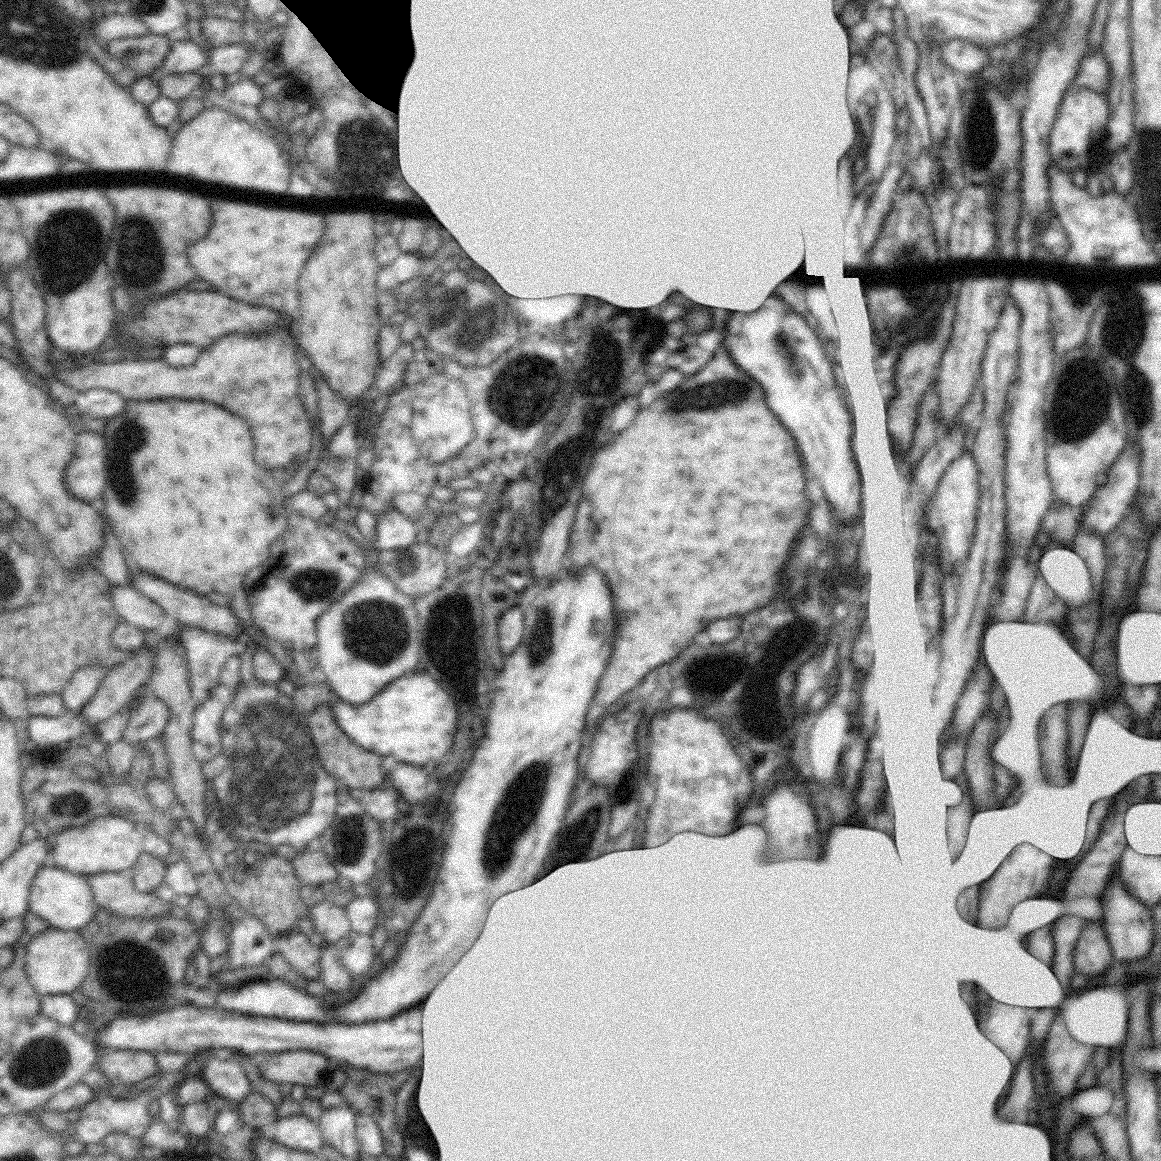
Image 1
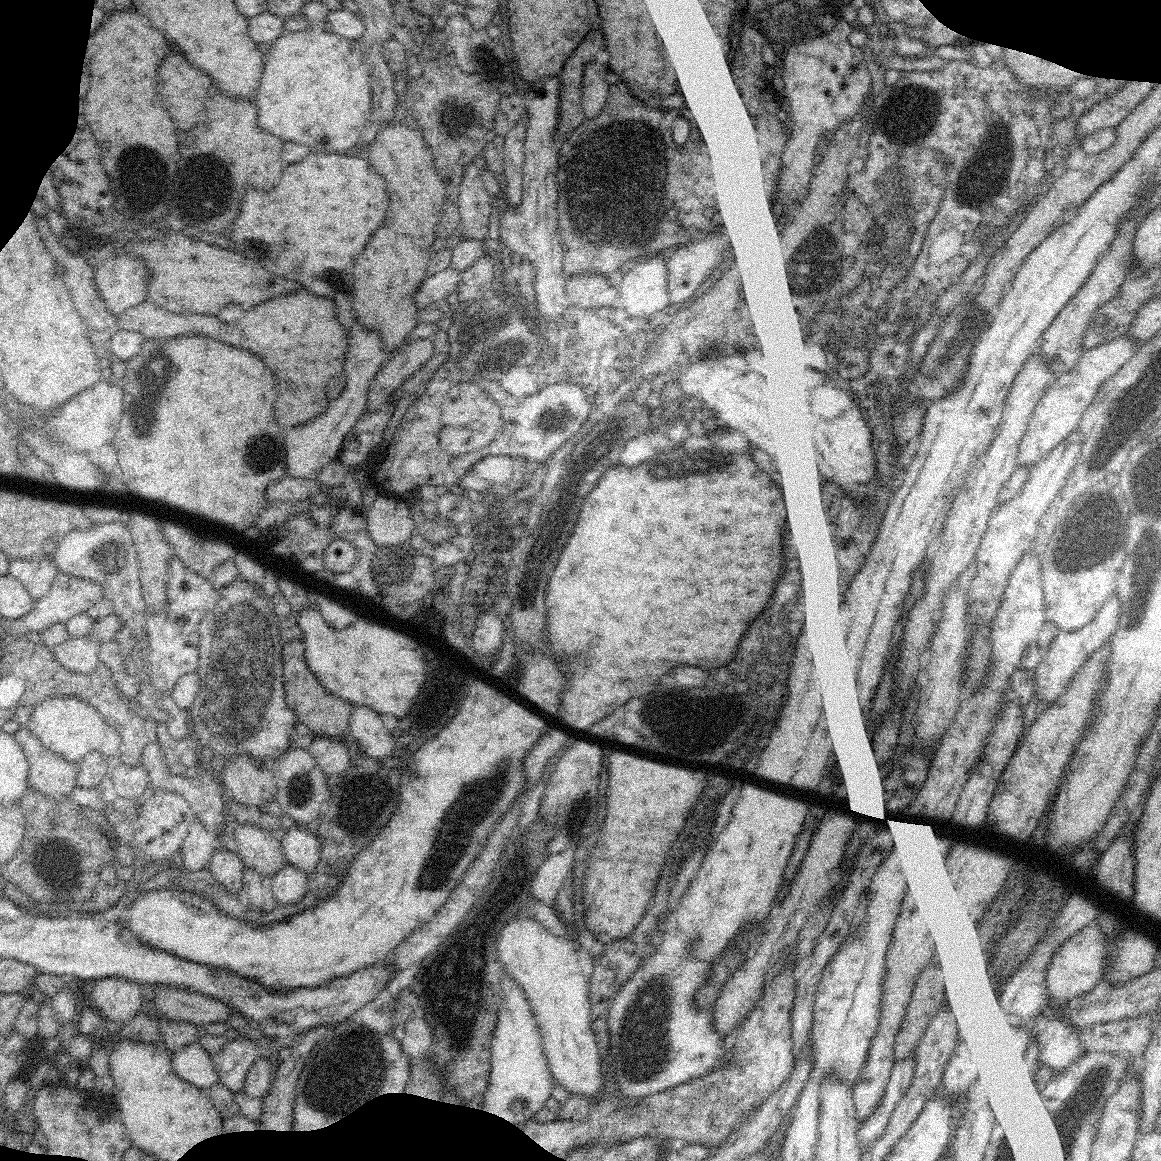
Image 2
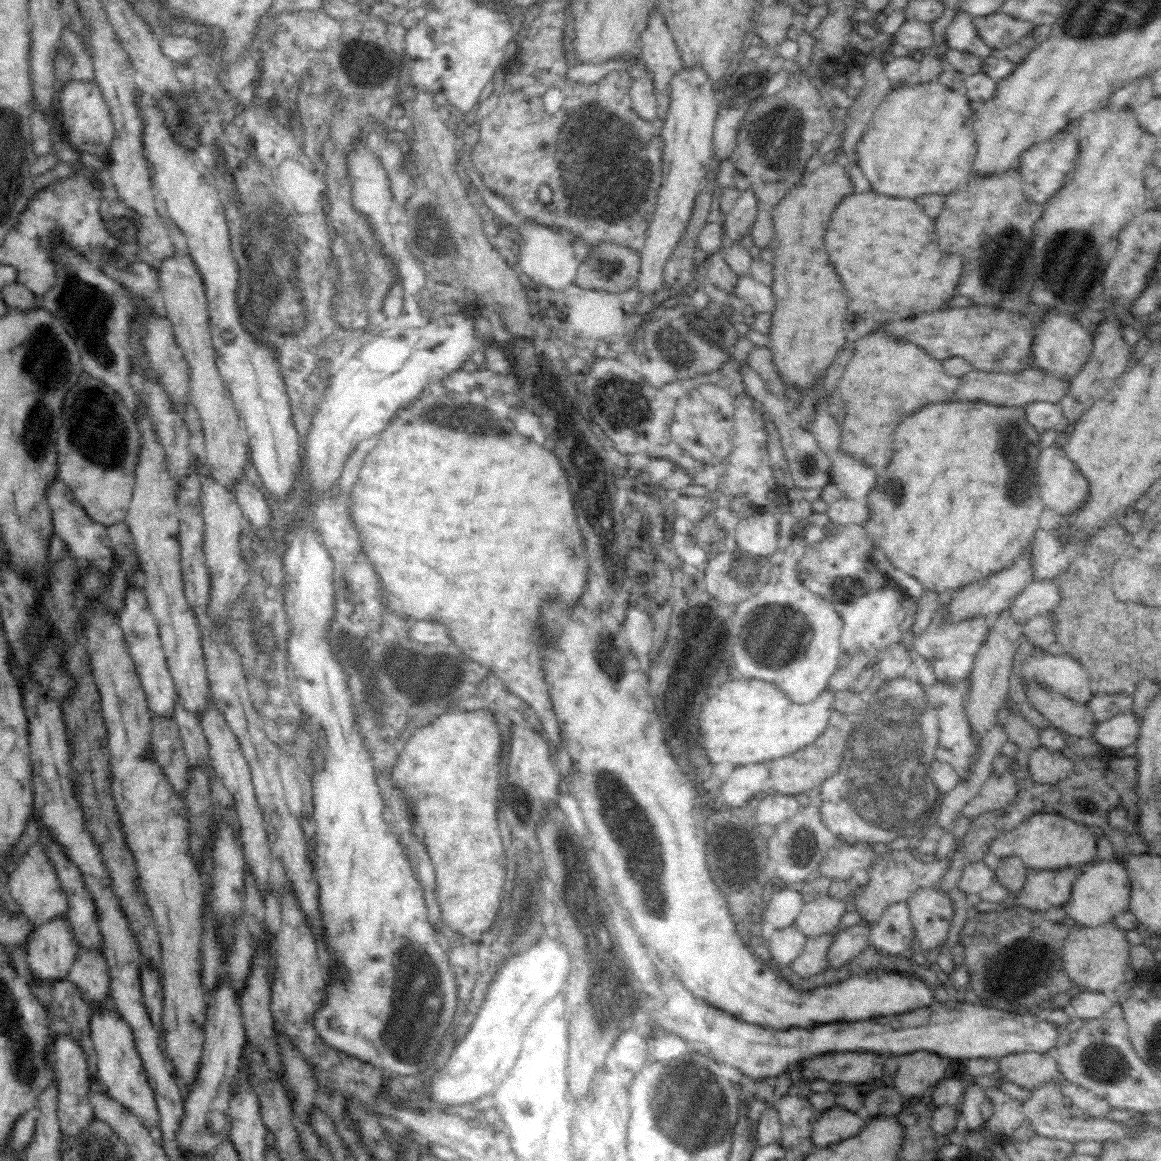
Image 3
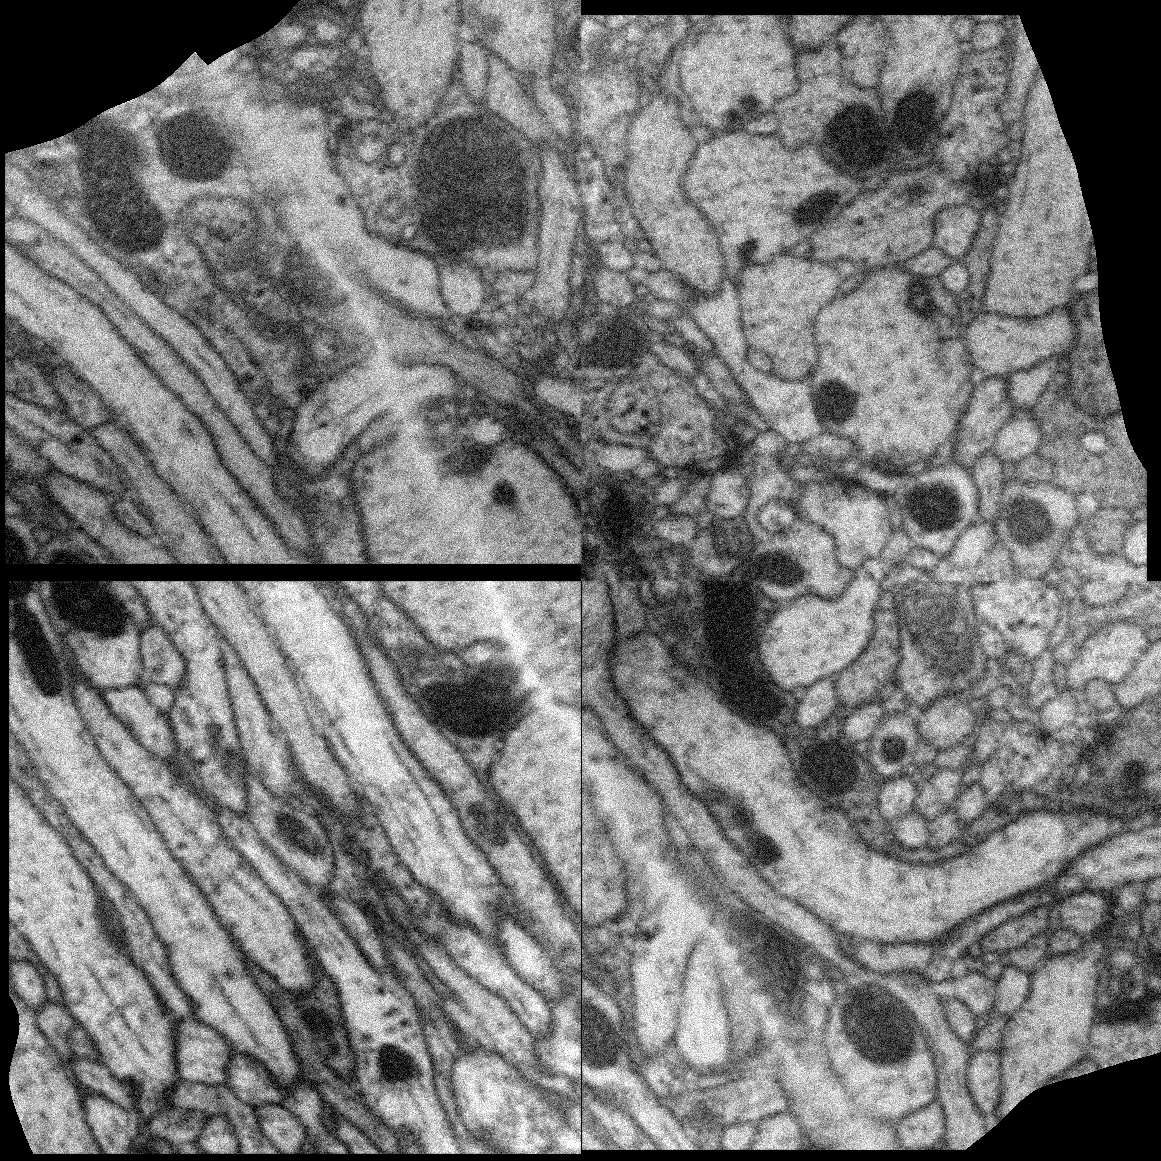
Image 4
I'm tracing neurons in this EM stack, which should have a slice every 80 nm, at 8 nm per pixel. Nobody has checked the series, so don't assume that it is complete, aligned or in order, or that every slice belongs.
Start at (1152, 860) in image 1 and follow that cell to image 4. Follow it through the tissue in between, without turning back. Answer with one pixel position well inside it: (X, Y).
(201, 1054)

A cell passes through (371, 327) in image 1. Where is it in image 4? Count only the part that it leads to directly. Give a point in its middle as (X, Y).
(684, 243)

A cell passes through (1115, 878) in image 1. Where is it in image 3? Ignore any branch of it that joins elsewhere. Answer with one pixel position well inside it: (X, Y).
(50, 953)

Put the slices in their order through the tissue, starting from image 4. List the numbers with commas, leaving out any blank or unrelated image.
4, 2, 3, 1

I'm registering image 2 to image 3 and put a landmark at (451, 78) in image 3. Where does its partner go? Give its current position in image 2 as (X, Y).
(825, 109)

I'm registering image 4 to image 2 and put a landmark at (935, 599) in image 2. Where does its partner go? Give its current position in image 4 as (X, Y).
(244, 632)

